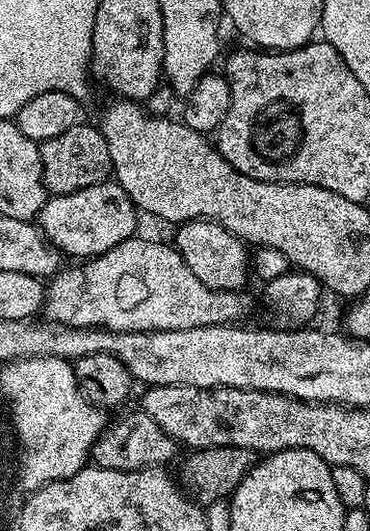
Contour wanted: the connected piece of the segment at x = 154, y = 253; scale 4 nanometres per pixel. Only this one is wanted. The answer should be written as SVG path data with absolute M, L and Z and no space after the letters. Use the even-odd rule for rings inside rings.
M143 235L131 236L126 242L118 242L101 256L93 256L76 262L73 268L65 267L51 277L46 284L43 315L51 323L67 328L105 328L108 332L165 332L166 330L190 330L215 324L235 325L243 316L252 312L252 300L247 291L226 292L210 290L198 282L194 270L186 266L171 243L159 244L156 240L143 240Z

